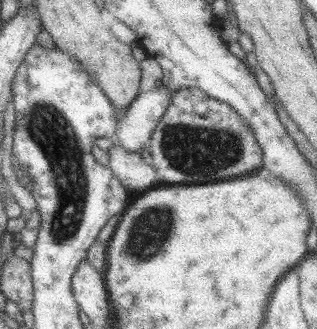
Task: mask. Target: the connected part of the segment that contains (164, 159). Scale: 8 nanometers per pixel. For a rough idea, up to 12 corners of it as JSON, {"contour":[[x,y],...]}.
{"contour":[[175,90],[152,133],[162,183],[263,171],[230,105]]}

